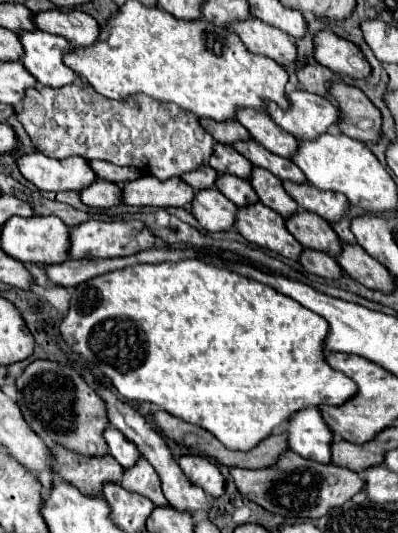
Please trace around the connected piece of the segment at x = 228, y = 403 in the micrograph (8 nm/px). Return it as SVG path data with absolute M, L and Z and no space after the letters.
M186 259L186 261L176 261L176 263L166 261L166 263L158 263L158 265L138 263L138 265L132 265L126 269L110 271L106 275L98 275L86 283L80 283L78 287L74 287L74 291L76 291L76 297L72 299L74 303L60 323L60 335L62 335L64 343L76 355L86 359L92 367L96 367L124 399L154 403L154 405L162 407L166 413L186 421L186 423L204 427L206 431L216 435L216 439L222 445L226 445L228 449L248 451L250 447L254 447L254 443L260 443L262 439L266 439L266 435L272 435L280 425L284 425L292 413L296 413L304 407L312 407L312 405L314 407L316 405L340 405L346 399L350 399L356 391L354 381L350 381L346 375L340 375L340 371L334 371L324 361L322 341L328 333L326 319L322 319L320 315L302 307L298 301L278 293L276 289L266 287L264 283L258 283L258 281L248 279L244 275L232 273L226 267L206 265L206 263L196 261L196 259Z

